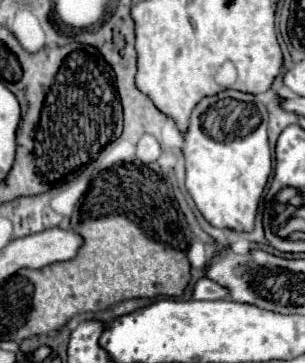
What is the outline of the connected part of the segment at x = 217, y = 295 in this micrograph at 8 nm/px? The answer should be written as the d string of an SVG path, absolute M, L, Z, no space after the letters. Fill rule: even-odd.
M200 278L194 284L192 298L194 300L220 300L220 298L228 298L228 290L220 288L220 284L216 284L216 282L208 280L208 278Z

